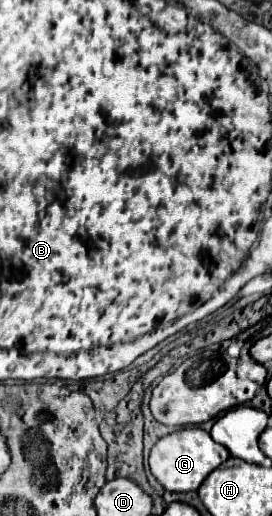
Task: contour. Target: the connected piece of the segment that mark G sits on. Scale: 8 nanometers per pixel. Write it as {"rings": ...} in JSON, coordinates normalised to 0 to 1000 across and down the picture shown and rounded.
{"rings":[[[676,828],[640,839],[596,847],[551,874],[551,913],[603,940],[610,952],[721,952],[743,932],[779,917],[801,901],[816,901],[846,886],[846,874],[794,859],[765,835],[735,828]]]}

